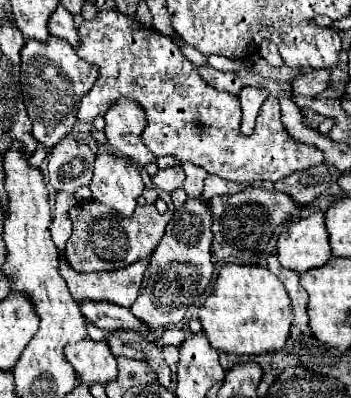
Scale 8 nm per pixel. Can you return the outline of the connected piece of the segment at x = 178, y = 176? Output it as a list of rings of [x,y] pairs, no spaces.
[[[170,166],[170,168],[160,170],[156,176],[152,176],[152,182],[156,188],[164,190],[166,194],[172,194],[174,190],[184,186],[184,178],[186,178],[186,174],[184,174],[182,166]]]

